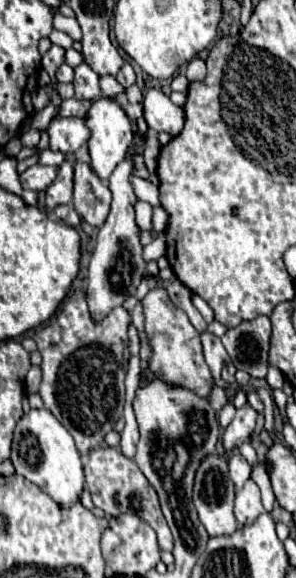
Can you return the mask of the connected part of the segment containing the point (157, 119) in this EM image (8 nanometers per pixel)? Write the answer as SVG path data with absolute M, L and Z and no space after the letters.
M150 88L144 96L144 120L156 132L178 136L184 126L184 110L176 106L162 90Z

